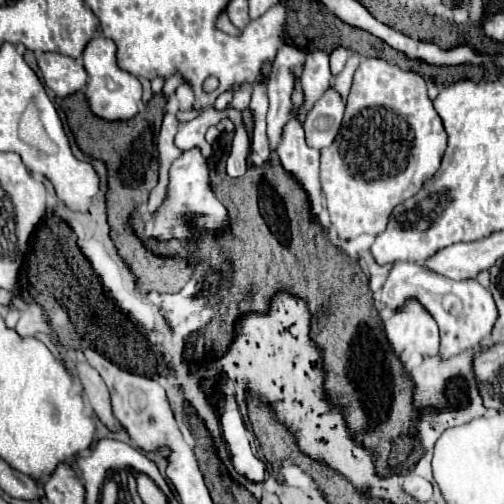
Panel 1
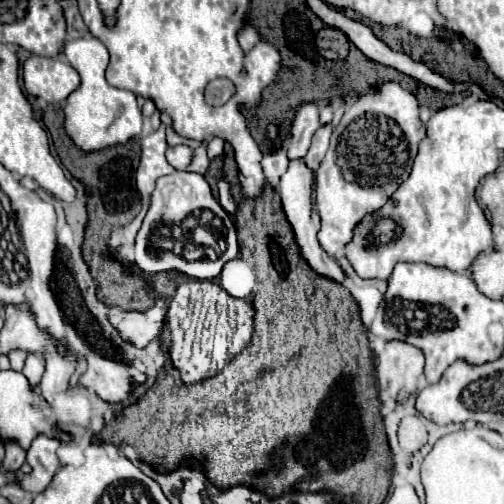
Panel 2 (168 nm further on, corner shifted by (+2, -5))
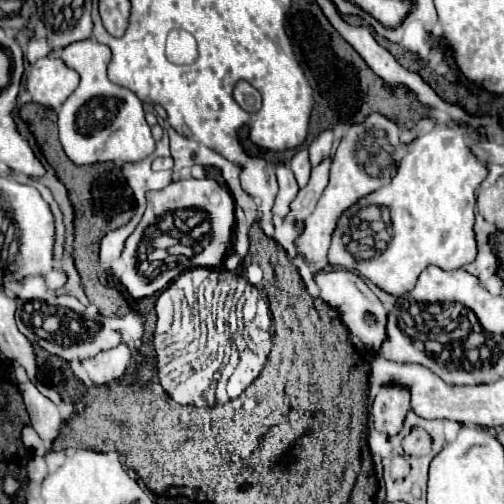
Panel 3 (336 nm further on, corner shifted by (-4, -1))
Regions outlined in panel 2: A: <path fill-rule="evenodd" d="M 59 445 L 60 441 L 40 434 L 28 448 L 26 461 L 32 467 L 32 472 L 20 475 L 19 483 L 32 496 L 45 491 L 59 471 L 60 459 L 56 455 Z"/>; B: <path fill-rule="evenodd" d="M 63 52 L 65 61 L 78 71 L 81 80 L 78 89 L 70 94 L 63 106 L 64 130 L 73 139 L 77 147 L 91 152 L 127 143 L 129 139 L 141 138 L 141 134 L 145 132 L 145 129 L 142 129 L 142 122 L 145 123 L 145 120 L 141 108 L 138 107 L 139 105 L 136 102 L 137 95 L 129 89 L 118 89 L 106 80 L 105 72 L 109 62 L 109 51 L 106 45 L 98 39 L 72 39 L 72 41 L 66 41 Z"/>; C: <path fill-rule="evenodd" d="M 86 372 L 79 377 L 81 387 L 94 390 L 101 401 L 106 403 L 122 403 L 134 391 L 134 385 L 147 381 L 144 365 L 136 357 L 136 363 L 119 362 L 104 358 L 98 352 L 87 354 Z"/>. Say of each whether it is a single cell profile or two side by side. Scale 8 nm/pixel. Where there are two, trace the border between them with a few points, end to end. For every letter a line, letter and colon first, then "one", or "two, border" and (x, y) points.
A: one
B: one
C: one

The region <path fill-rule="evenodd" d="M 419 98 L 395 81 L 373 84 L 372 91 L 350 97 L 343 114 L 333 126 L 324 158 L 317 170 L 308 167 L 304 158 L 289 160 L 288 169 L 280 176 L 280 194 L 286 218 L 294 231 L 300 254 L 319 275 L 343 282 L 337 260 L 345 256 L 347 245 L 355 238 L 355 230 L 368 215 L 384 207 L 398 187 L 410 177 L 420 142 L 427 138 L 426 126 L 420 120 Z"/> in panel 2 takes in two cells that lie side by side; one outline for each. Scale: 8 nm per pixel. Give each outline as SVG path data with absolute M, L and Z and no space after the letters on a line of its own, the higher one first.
M395 81L373 84L372 91L350 97L343 114L333 126L324 158L316 173L315 208L321 220L319 242L331 257L345 256L347 245L355 238L355 230L368 215L384 207L398 187L410 177L420 142L427 138L426 126L420 120L419 98Z
M304 158L289 160L288 169L280 176L277 191L280 194L282 206L286 212L286 218L294 231L300 254L304 256L305 261L319 275L335 279L338 283L343 282L343 272L336 258L331 257L328 252L321 247L318 231L321 226L321 220L315 208L315 170L308 167Z

